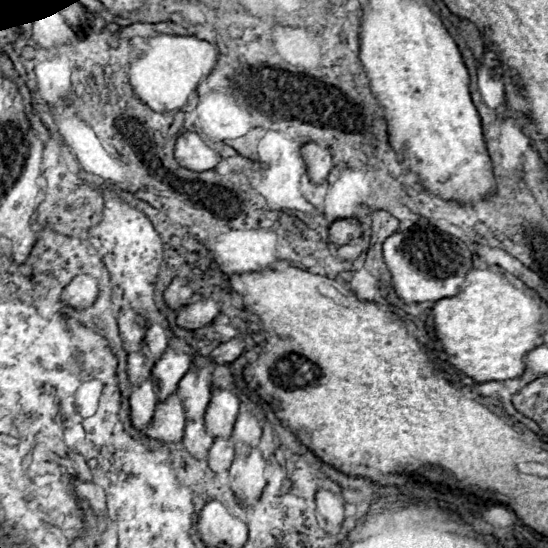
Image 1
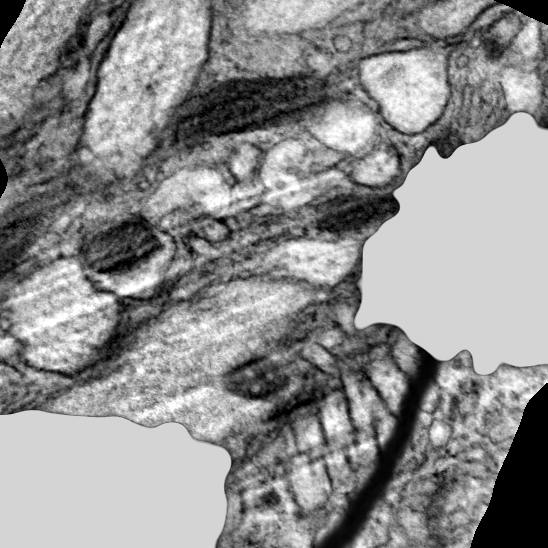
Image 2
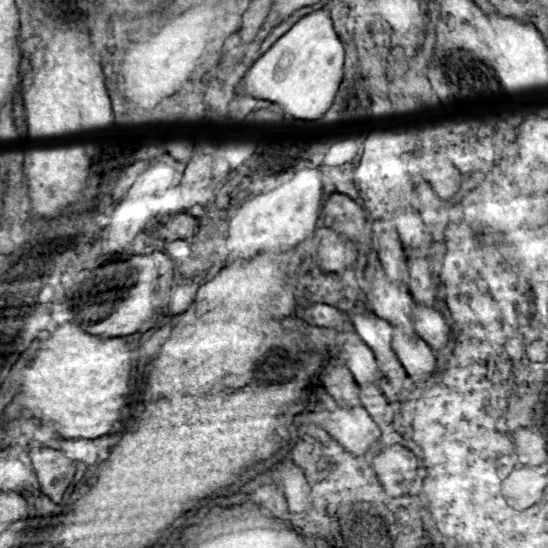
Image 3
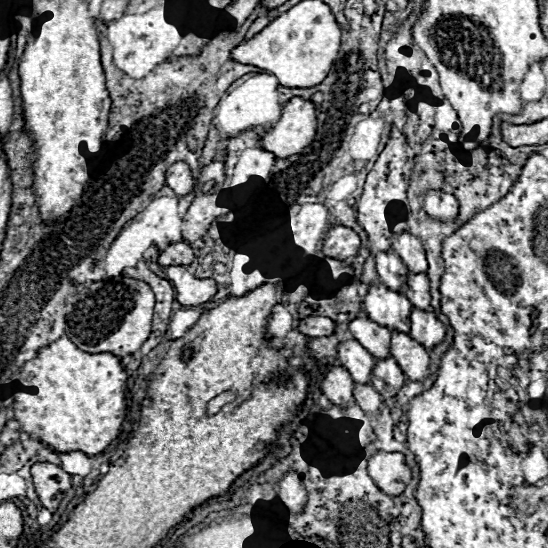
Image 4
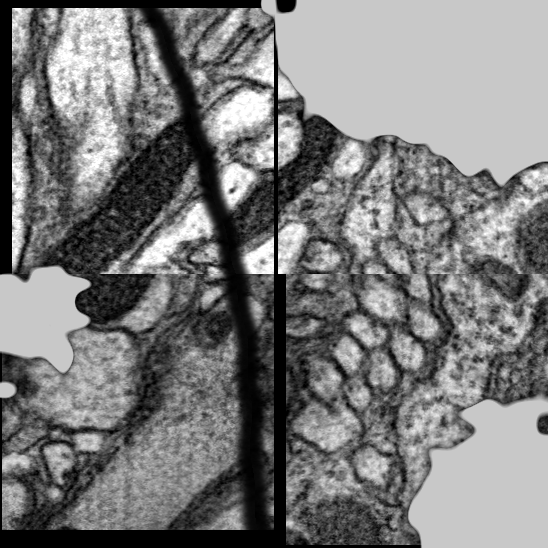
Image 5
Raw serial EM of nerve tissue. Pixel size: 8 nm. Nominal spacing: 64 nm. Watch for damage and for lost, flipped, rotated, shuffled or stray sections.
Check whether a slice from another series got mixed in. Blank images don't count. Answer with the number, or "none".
none

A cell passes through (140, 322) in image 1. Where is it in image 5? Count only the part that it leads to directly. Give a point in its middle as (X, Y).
(396, 255)

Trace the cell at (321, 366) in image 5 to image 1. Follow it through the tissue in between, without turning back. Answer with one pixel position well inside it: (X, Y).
(246, 436)

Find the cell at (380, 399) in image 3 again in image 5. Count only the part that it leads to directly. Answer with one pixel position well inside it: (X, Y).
(358, 394)

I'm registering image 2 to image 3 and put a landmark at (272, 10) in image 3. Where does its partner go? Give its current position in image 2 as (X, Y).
(401, 23)

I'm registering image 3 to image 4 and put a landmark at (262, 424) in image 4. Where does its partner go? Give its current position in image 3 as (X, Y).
(260, 412)

